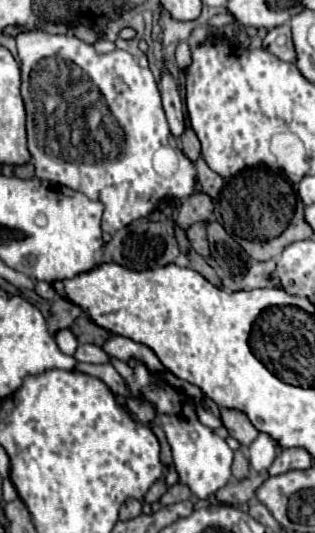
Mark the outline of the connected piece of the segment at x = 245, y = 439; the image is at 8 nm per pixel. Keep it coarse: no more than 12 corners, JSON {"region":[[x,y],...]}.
{"region":[[220,409],[230,437],[244,447],[258,437],[258,429],[238,409]]}

